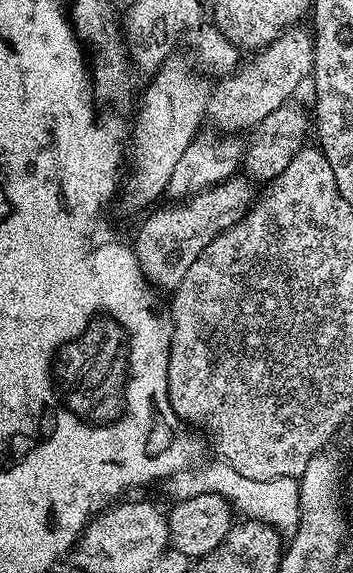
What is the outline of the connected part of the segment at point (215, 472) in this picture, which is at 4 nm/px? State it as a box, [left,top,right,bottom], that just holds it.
[174,462,300,536]

